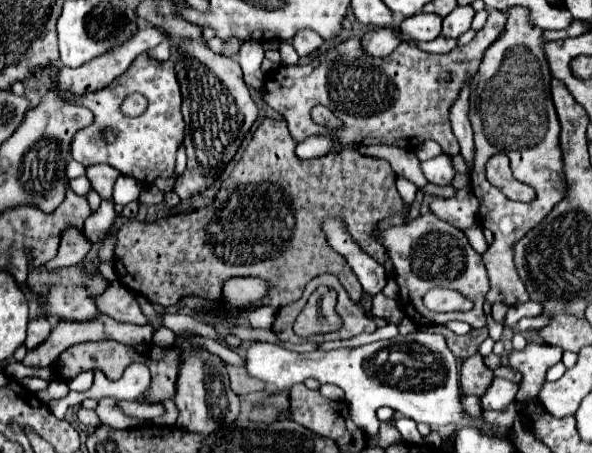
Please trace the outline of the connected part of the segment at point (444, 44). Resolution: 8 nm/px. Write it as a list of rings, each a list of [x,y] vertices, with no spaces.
[[[441,35],[433,41],[421,41],[421,43],[415,43],[415,47],[419,47],[421,51],[427,51],[427,53],[447,53],[451,49],[455,49],[457,41],[455,39],[443,39]]]

